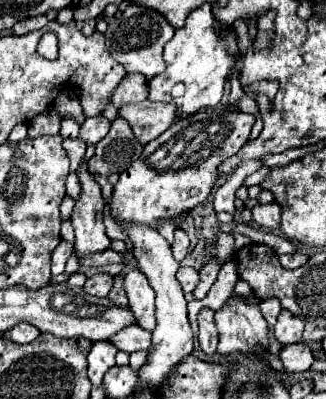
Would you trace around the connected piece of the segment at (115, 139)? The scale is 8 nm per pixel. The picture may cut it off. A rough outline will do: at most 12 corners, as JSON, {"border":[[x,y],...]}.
{"border":[[117,117],[95,145],[93,175],[123,173],[143,145]]}

